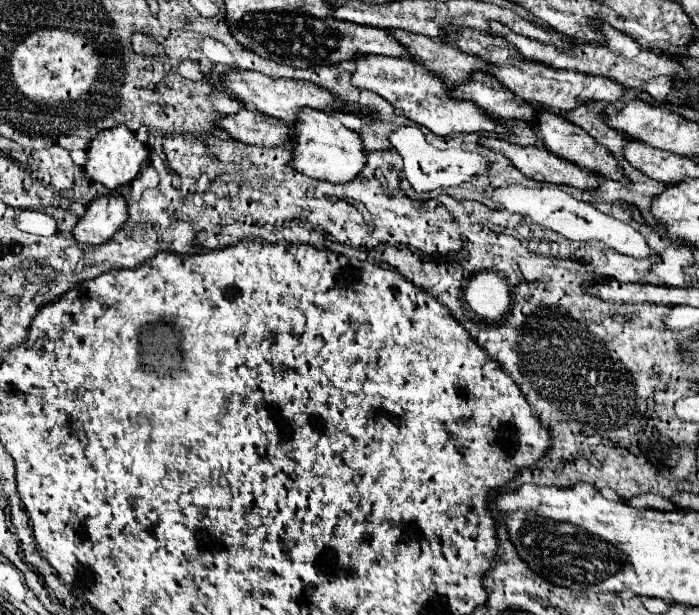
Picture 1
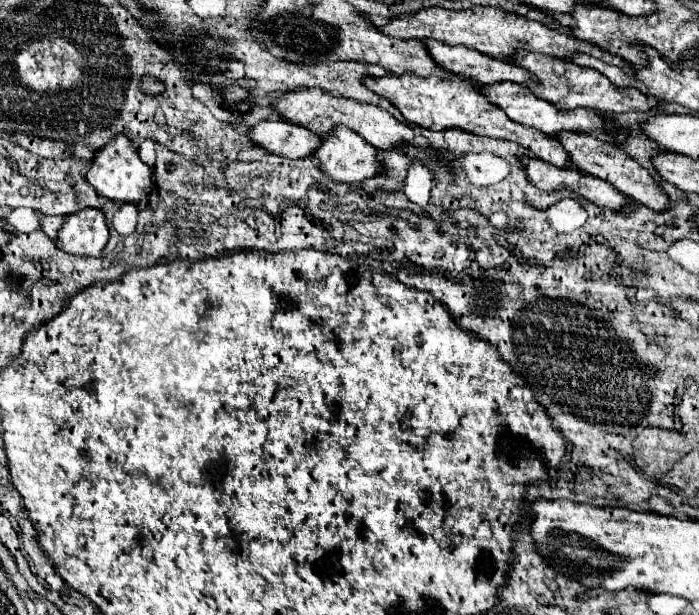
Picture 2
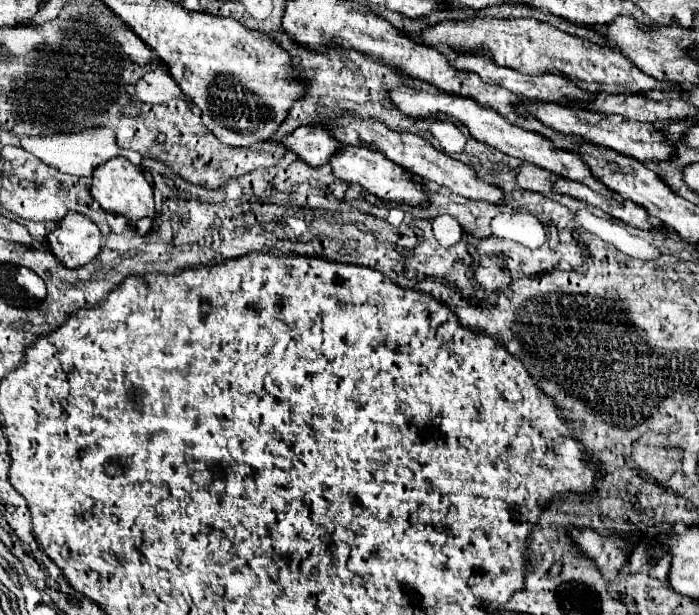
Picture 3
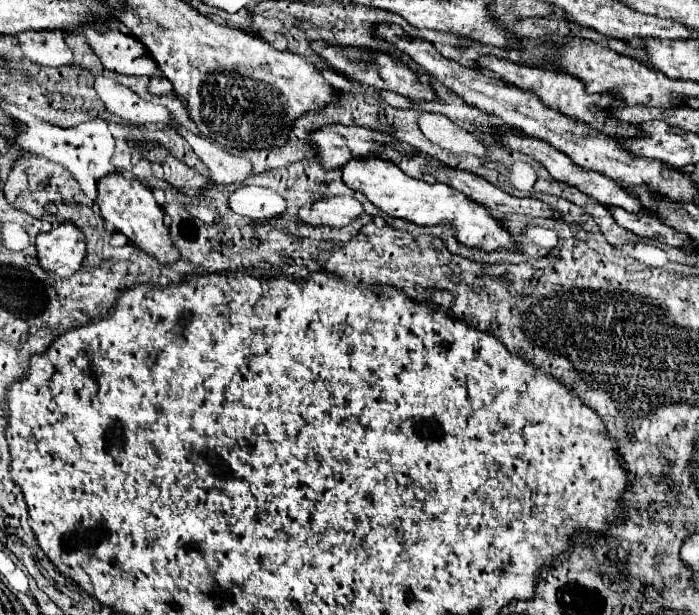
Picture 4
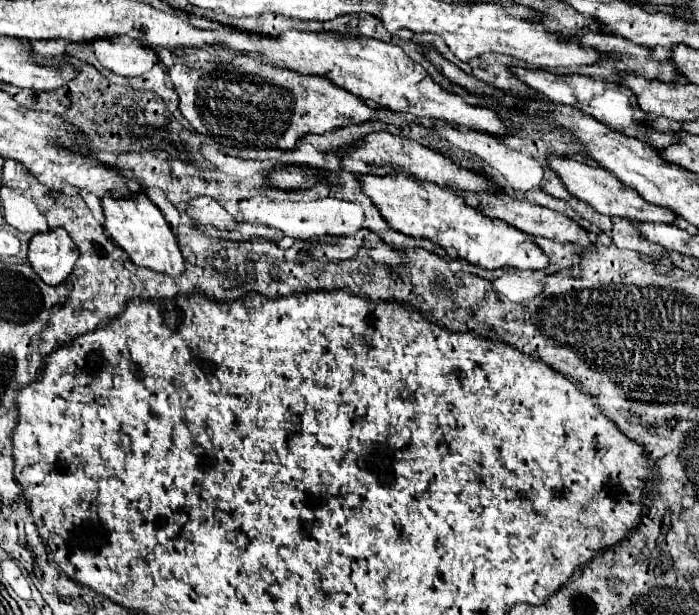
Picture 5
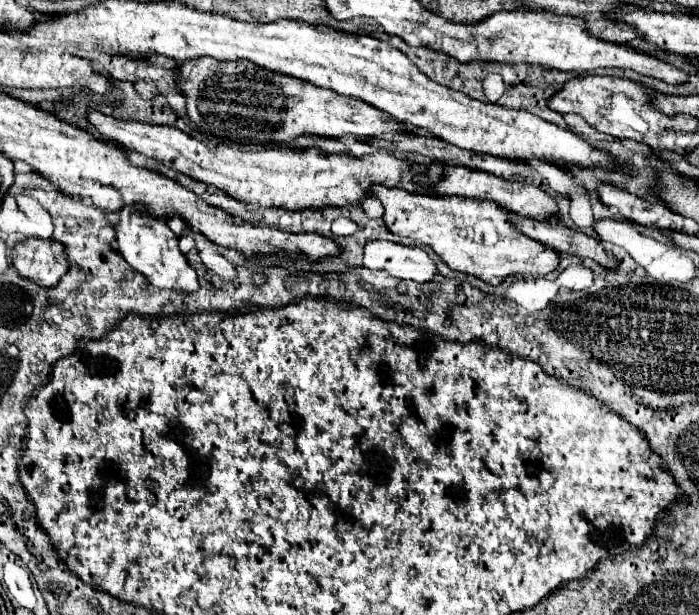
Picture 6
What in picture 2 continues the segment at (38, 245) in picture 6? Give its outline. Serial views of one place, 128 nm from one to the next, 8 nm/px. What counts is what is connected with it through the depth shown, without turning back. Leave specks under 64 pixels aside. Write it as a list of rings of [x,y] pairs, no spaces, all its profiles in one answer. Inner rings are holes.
[[[84,208],[66,218],[58,232],[56,246],[80,256],[100,256],[108,242],[106,216],[98,208]]]

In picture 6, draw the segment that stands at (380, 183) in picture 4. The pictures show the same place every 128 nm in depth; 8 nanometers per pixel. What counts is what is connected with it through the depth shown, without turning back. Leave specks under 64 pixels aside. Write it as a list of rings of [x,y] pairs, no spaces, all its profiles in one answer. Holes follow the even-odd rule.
[[[372,184],[370,194],[384,204],[384,224],[394,236],[412,238],[430,246],[452,270],[472,274],[496,286],[506,276],[544,276],[558,266],[558,254],[554,250],[516,232],[516,228],[504,220],[506,210],[488,200],[418,194],[382,184]]]

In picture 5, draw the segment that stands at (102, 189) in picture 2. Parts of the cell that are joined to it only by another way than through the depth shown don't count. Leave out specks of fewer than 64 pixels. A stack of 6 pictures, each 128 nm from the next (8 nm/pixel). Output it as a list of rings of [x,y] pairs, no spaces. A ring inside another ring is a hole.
[[[132,192],[126,198],[114,198],[110,194],[104,194],[102,208],[104,208],[104,226],[108,230],[108,236],[122,250],[128,252],[134,264],[152,268],[156,272],[166,272],[170,276],[178,276],[182,272],[184,258],[170,230],[170,224],[158,210],[158,206],[144,192]]]

